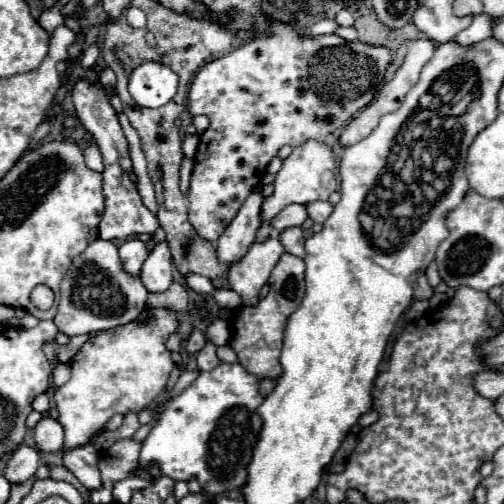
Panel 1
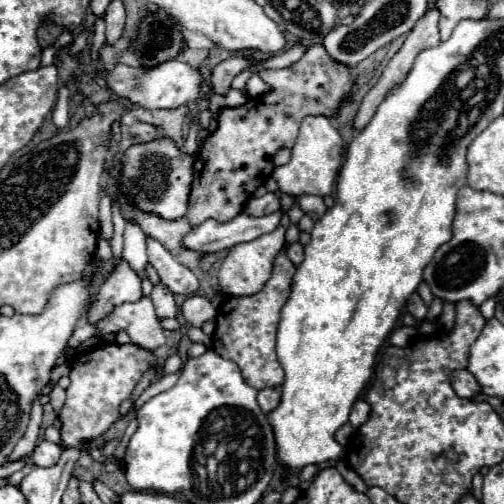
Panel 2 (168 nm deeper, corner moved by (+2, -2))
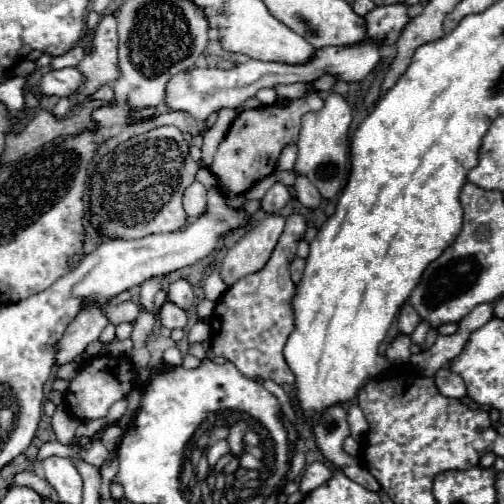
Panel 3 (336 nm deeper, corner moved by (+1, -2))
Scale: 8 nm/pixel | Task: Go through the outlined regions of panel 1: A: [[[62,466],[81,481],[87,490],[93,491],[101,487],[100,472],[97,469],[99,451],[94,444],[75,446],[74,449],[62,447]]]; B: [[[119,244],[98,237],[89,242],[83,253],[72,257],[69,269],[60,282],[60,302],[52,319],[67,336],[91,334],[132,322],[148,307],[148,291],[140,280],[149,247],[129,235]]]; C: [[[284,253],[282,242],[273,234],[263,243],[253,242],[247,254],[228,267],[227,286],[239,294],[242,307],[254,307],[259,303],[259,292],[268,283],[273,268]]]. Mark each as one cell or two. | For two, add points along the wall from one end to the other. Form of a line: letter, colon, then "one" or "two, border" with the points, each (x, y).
A: one
B: two, border (118, 244), (118, 256), (123, 267), (129, 273), (139, 277)
C: one

